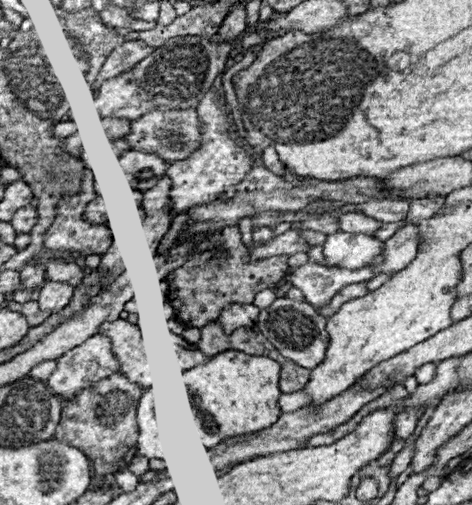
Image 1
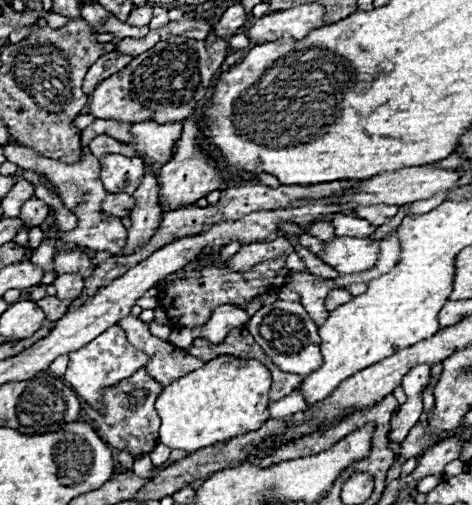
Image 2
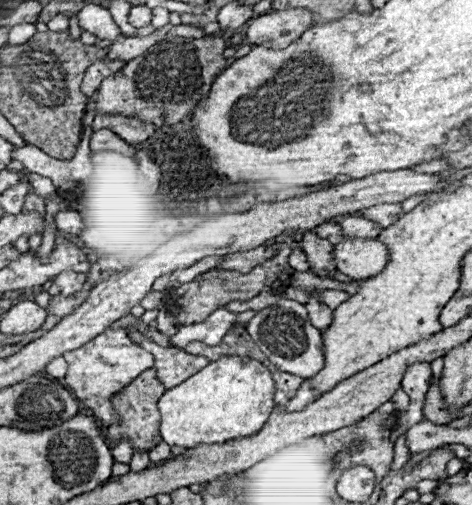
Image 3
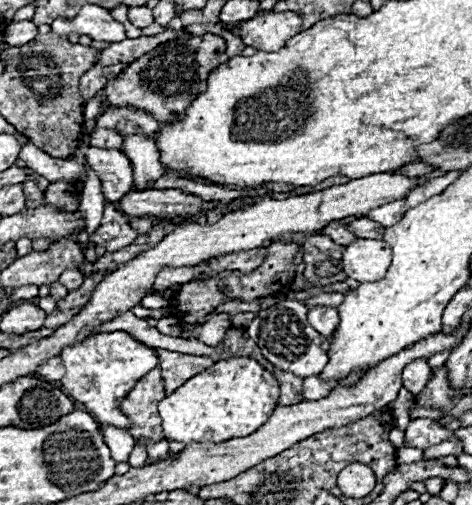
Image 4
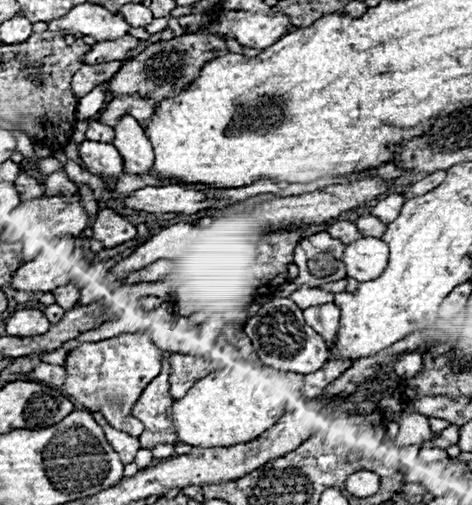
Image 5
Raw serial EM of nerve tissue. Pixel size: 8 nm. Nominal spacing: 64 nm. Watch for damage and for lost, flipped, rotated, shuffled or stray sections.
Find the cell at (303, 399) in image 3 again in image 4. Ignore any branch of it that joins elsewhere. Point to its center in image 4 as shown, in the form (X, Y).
(315, 389)

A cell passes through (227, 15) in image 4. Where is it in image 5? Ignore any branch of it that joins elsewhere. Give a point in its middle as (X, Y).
(244, 3)

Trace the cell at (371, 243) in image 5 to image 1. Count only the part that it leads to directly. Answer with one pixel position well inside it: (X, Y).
(348, 251)

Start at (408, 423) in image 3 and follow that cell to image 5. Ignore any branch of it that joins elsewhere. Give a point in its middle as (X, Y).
(409, 364)

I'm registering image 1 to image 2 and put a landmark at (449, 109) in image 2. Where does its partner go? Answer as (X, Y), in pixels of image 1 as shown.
(462, 104)

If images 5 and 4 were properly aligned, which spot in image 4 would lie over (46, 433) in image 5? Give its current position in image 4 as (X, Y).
(41, 429)

